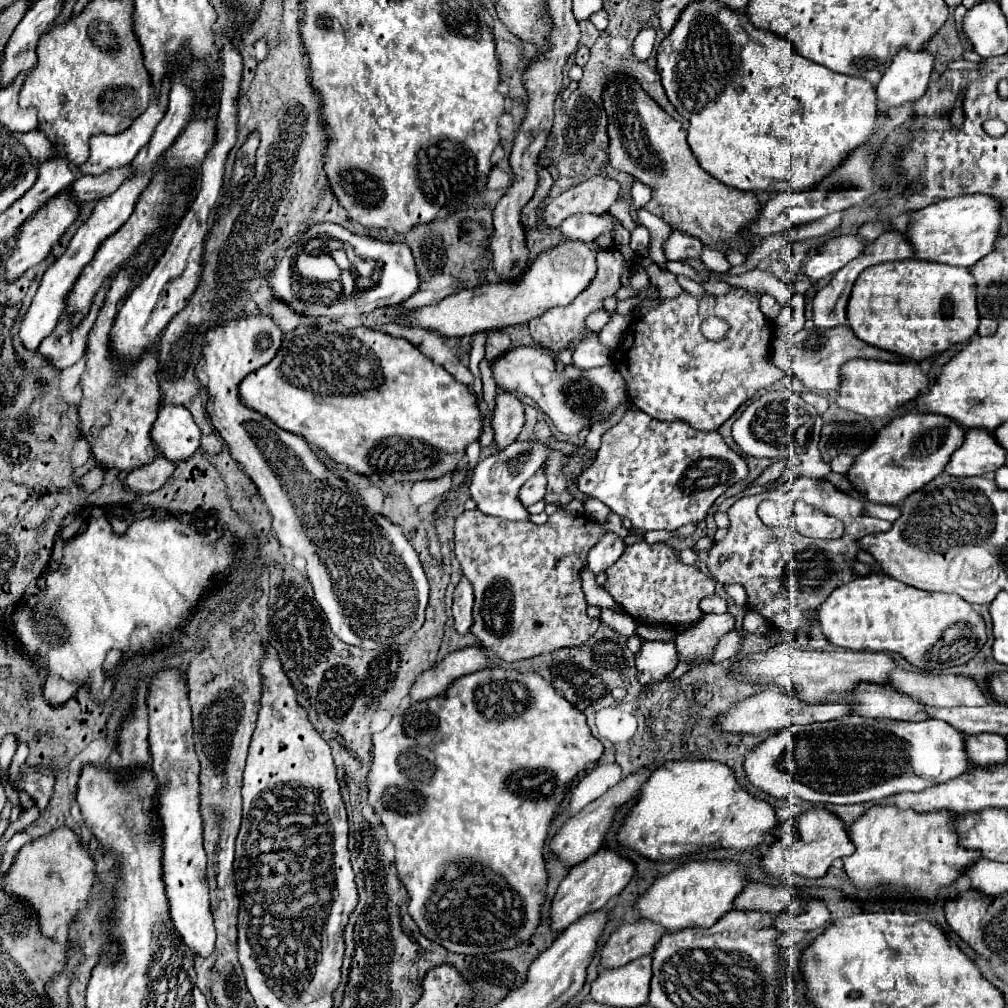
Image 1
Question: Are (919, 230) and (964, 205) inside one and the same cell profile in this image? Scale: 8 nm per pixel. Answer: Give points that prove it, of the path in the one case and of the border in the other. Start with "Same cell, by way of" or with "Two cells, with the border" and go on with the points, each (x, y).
Same cell, by way of (941, 223), (954, 209)

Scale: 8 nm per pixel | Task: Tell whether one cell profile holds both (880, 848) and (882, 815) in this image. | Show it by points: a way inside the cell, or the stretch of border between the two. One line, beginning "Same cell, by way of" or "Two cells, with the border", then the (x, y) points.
Same cell, by way of (889, 838)

